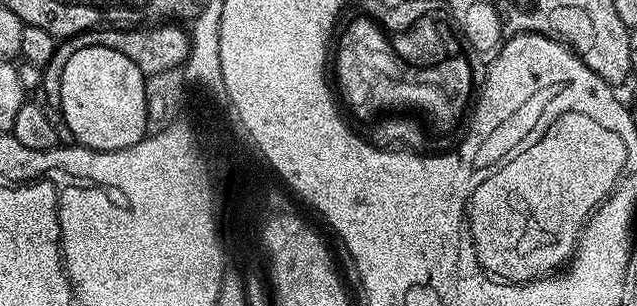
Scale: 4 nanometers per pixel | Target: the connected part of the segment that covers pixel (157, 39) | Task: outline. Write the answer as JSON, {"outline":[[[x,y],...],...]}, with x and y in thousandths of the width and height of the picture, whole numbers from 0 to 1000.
{"outline":[[[256,65],[248,78],[218,78],[210,92],[188,92],[185,82],[174,78],[166,92],[129,98],[111,124],[97,127],[88,147],[86,180],[71,219],[68,255],[96,255],[96,235],[102,235],[102,196],[108,196],[108,183],[115,183],[127,157],[141,150],[176,150],[179,163],[190,170],[190,183],[203,183],[203,196],[209,196],[209,209],[221,222],[226,248],[256,235],[265,222],[286,219],[300,167],[300,118],[289,88],[286,98],[281,85],[286,82],[268,65]]]}

